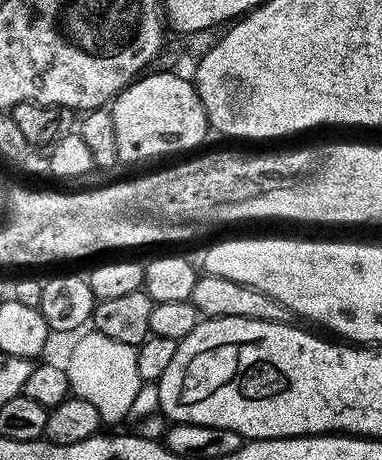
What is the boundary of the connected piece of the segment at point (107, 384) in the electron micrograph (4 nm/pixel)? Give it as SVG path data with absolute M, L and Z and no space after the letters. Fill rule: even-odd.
M97 331L88 332L78 337L80 339L64 363L71 394L96 406L103 424L114 425L129 418L131 405L143 384L138 373L137 348Z

